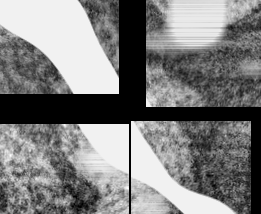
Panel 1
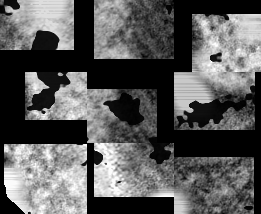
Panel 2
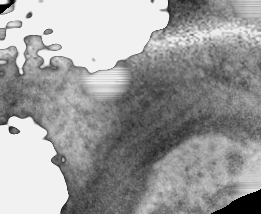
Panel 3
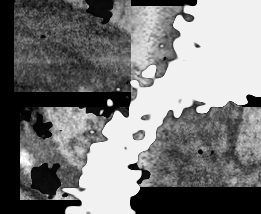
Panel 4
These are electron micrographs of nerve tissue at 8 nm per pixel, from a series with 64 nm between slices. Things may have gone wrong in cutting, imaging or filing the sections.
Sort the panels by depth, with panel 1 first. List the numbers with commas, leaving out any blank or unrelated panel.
1, 2, 3, 4

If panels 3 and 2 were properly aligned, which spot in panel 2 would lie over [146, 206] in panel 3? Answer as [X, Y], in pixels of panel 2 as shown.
[198, 21]

